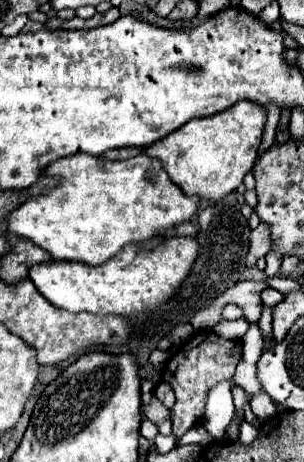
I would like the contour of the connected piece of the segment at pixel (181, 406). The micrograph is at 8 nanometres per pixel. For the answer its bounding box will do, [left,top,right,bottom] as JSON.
[163,332,243,438]

